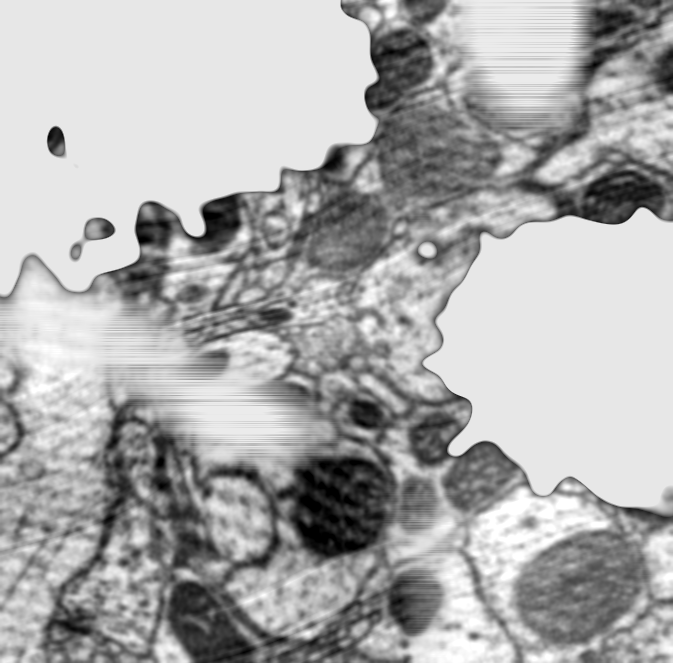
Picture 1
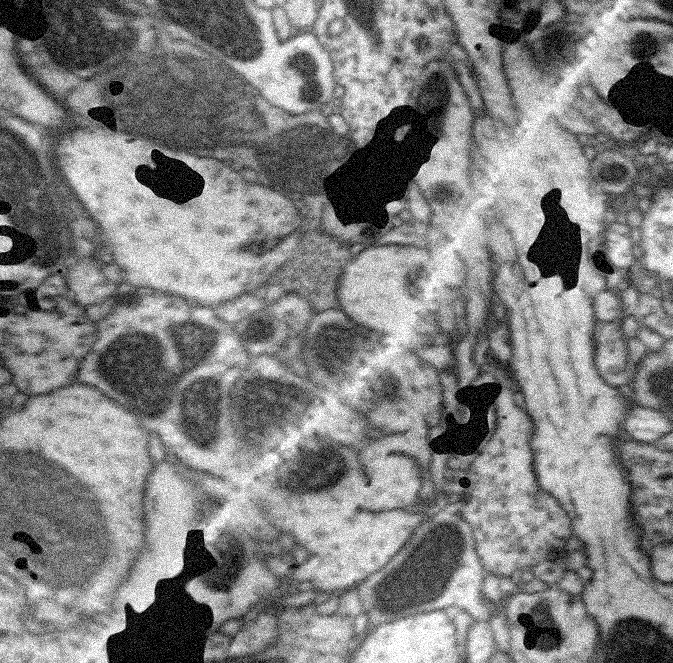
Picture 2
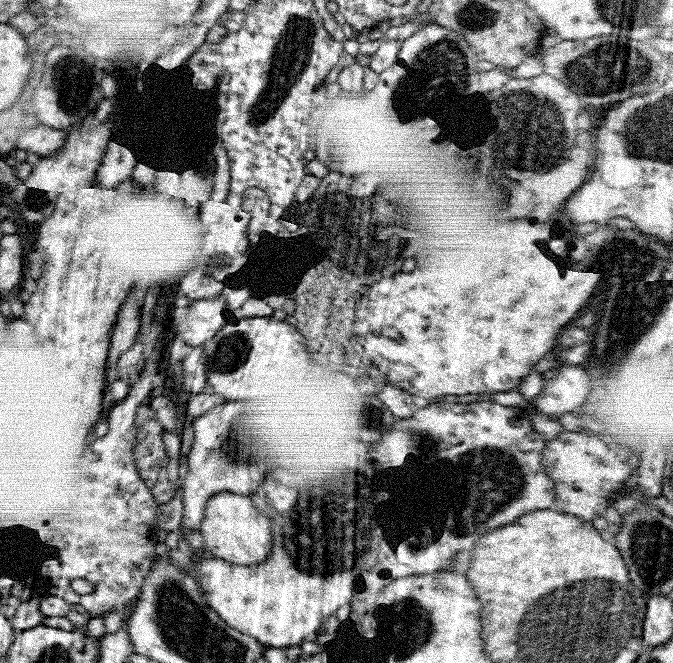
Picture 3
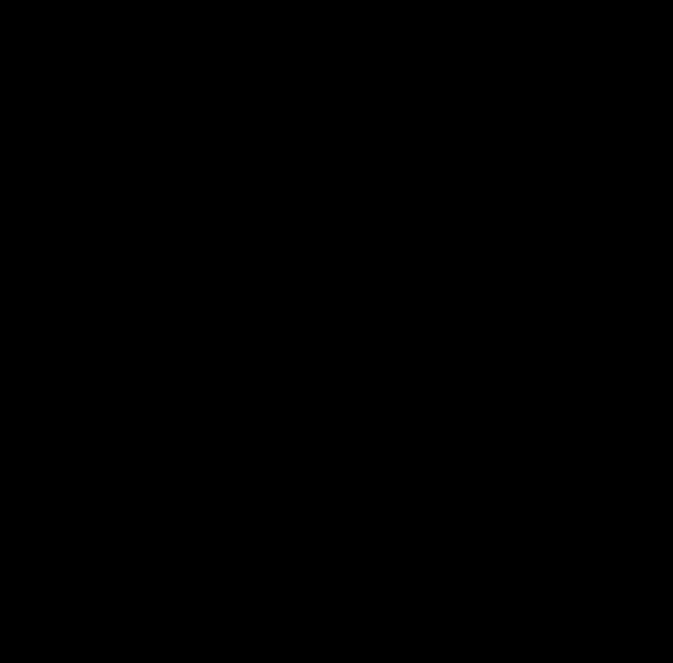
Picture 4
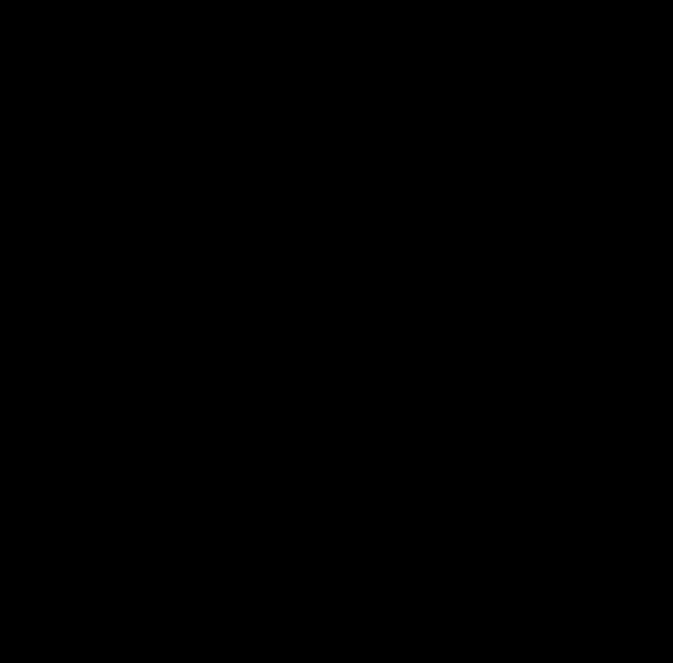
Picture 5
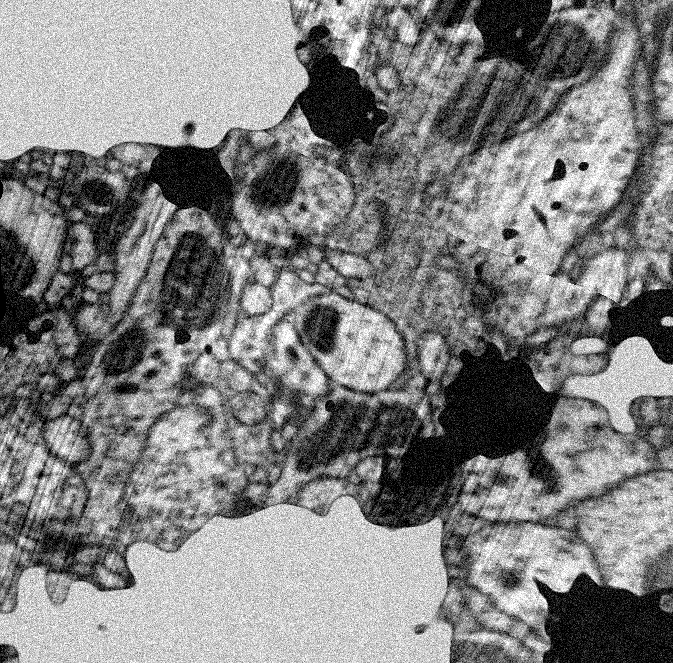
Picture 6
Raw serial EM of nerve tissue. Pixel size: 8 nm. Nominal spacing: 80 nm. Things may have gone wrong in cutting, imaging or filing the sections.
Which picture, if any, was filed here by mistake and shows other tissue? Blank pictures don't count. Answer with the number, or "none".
none

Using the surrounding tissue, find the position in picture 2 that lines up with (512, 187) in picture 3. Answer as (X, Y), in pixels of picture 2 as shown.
(98, 85)

